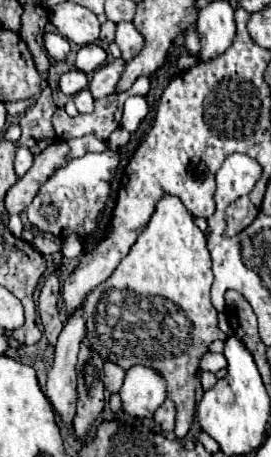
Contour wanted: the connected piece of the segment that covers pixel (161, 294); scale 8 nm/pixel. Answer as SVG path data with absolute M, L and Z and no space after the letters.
M165 195L159 203L145 231L139 235L129 255L117 265L113 275L99 287L97 303L85 303L83 311L87 317L87 339L99 355L107 355L105 361L113 361L121 369L131 369L133 365L149 365L165 377L167 397L177 407L175 435L183 439L193 425L195 417L195 381L199 371L199 361L207 353L207 347L215 339L227 339L221 329L217 329L217 311L211 305L209 289L213 283L211 255L205 243L203 231L193 223L193 215L185 205L171 195Z

